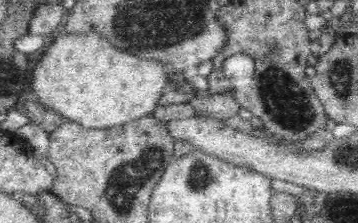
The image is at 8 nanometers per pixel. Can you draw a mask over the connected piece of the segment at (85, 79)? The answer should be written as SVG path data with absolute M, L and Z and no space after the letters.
M57 33L55 42L47 49L33 69L31 77L32 93L45 110L54 111L64 120L78 123L89 129L105 129L116 125L125 125L130 121L145 117L153 111L161 91L171 82L171 75L165 65L155 59L135 57L126 51L115 49L107 39L98 33L77 33L69 36Z

